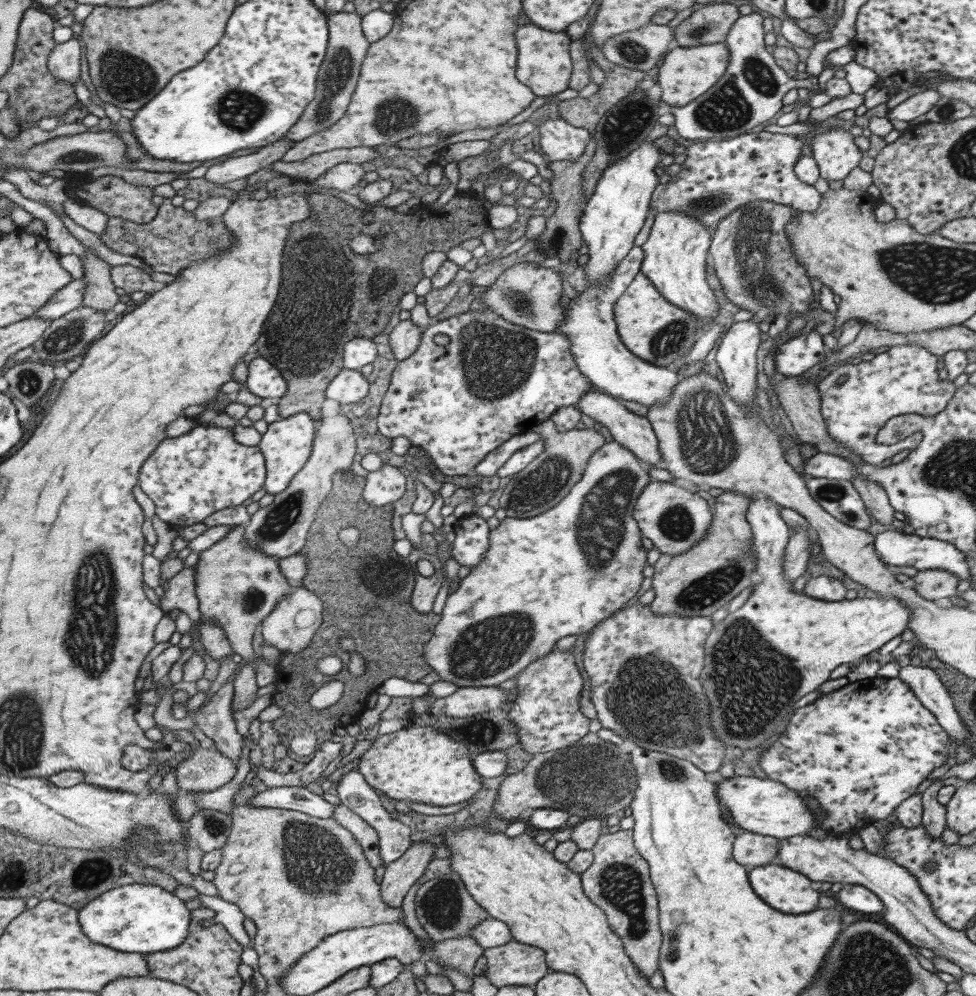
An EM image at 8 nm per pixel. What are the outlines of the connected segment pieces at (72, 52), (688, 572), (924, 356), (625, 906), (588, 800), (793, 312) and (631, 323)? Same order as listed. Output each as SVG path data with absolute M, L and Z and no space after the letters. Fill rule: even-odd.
M76 39L55 43L50 50L46 65L48 71L56 78L55 82L67 82L72 89L79 80L79 60L81 46Z
M733 492L722 493L715 498L710 527L696 546L675 556L660 554L657 562L653 564L653 576L651 576L650 588L653 590L654 598L648 605L653 614L709 617L718 608L725 607L731 598L737 596L743 588L755 581L755 558L750 555L751 549L749 548L749 538L752 538L752 532L745 520L749 502L751 502L751 496L738 496Z
M903 344L876 351L869 361L858 364L845 362L835 367L817 383L820 390L820 415L829 437L841 447L853 450L853 455L859 455L861 461L869 465L880 465L901 450L913 450L919 442L918 432L893 445L877 444L875 436L885 421L895 416L933 416L941 412L957 389L953 387L953 380L939 380L935 364L935 355L928 350L917 344ZM839 376L847 378L835 385Z
M603 831L590 848L592 863L580 873L580 885L585 896L601 910L613 934L619 936L625 956L649 980L658 970L661 936L657 926L657 899L648 877L648 864L632 843L632 831Z
M587 731L577 742L549 752L534 754L529 762L519 771L500 780L496 790L496 802L493 812L501 820L512 822L523 810L531 808L553 808L574 814L581 820L609 816L614 812L621 813L623 808L629 808L633 789L636 789L633 765L628 754L619 749L619 745L605 742Z
M754 200L736 208L717 223L709 243L714 274L722 286L725 298L740 308L752 312L751 322L773 322L777 316L788 318L803 315L813 300L805 267L792 255L785 227L796 216L790 207L768 200Z
M641 272L614 302L613 314L617 334L625 348L637 358L660 367L669 367L675 359L685 356L695 340L708 329L690 312L669 304Z

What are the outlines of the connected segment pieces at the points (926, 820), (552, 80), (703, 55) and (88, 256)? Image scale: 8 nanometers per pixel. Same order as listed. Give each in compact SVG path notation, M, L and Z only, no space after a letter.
M942 778L933 780L921 794L922 819L920 824L930 838L940 838L946 826L945 807L936 801L937 791L943 786Z
M533 24L517 26L516 67L514 75L517 81L525 84L535 97L549 97L569 88L569 75L572 73L572 58L569 54L571 40L565 32L545 31Z
M723 43L700 44L694 47L675 47L663 57L657 70L657 82L661 89L659 100L671 107L684 107L697 96L704 94L724 74L730 51Z
M84 246L84 254L78 256L84 268L86 287L81 306L88 306L94 310L108 310L116 303L118 296L110 281L110 266L103 262L92 248Z

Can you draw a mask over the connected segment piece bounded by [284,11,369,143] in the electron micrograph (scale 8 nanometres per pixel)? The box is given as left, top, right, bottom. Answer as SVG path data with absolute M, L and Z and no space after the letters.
M337 12L326 18L328 39L315 82L315 95L299 115L296 123L284 134L291 142L303 140L324 131L345 111L354 92L361 61L365 58L369 42L363 37L357 12Z

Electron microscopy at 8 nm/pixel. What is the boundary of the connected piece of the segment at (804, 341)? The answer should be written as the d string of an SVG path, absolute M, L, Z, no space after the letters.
M816 329L803 335L797 333L779 346L774 356L774 367L785 377L794 377L804 374L826 355L827 349Z

